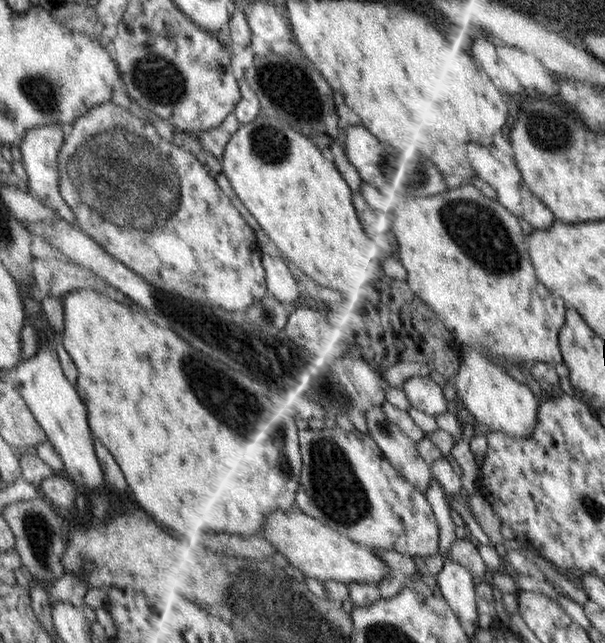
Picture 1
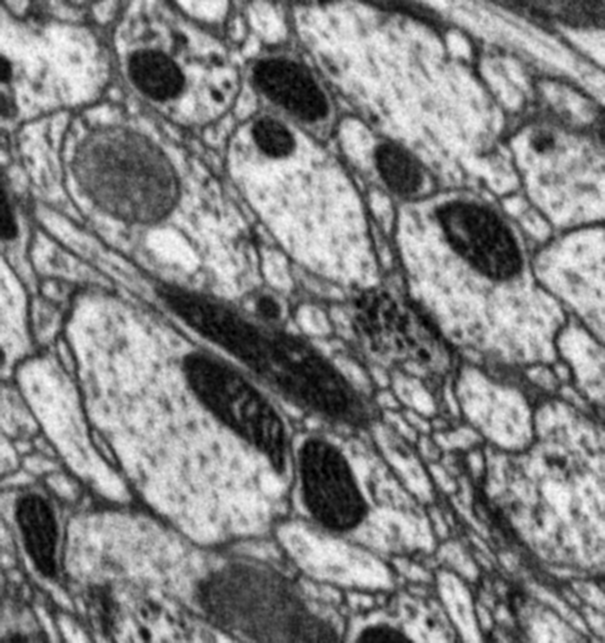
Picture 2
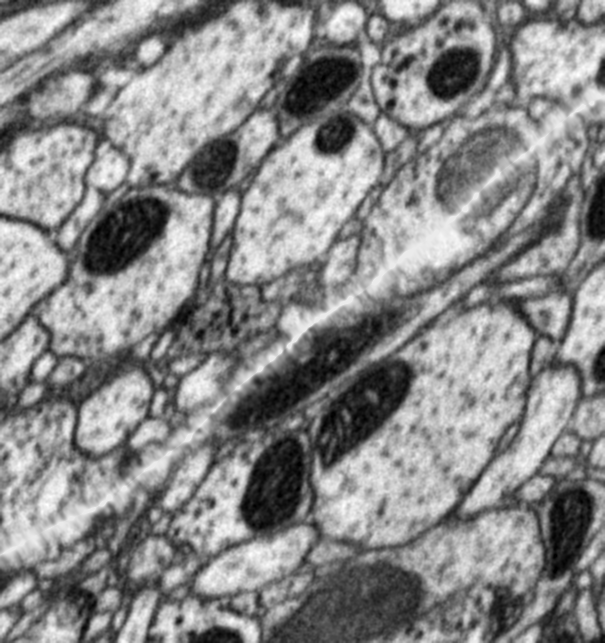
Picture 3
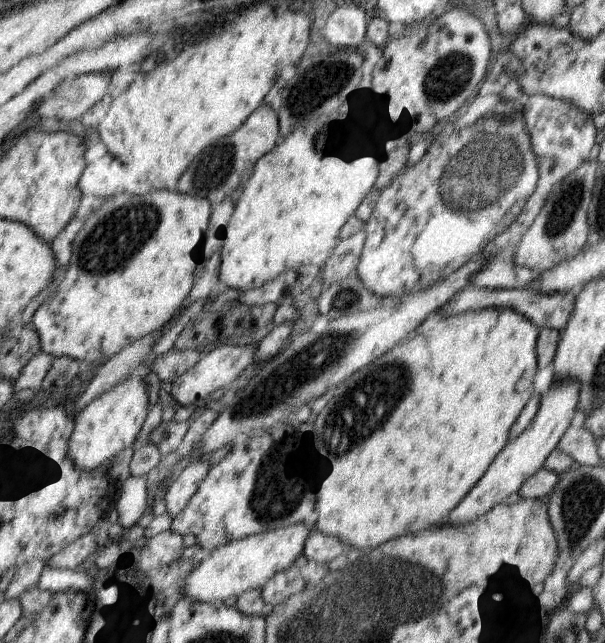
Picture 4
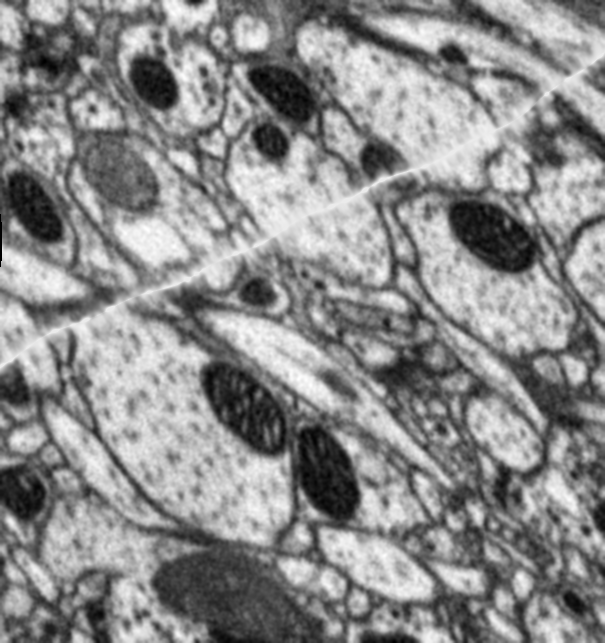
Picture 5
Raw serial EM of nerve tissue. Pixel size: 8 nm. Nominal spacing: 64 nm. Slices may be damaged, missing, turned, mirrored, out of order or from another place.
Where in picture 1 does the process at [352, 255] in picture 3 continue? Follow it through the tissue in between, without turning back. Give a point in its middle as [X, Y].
[280, 285]

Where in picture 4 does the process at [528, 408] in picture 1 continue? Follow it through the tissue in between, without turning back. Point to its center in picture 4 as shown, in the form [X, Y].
[112, 422]

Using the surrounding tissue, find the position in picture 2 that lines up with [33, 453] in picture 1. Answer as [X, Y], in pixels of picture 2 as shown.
[35, 448]

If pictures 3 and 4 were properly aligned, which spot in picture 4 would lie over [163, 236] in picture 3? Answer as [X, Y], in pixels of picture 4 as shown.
[159, 239]

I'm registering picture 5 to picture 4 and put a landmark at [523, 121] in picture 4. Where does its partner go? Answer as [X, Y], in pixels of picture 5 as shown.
[77, 123]

